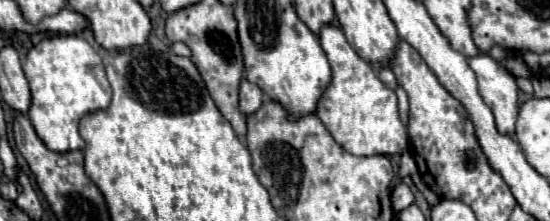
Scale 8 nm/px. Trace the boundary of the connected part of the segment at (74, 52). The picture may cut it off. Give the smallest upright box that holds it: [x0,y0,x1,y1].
[24,34,112,152]

